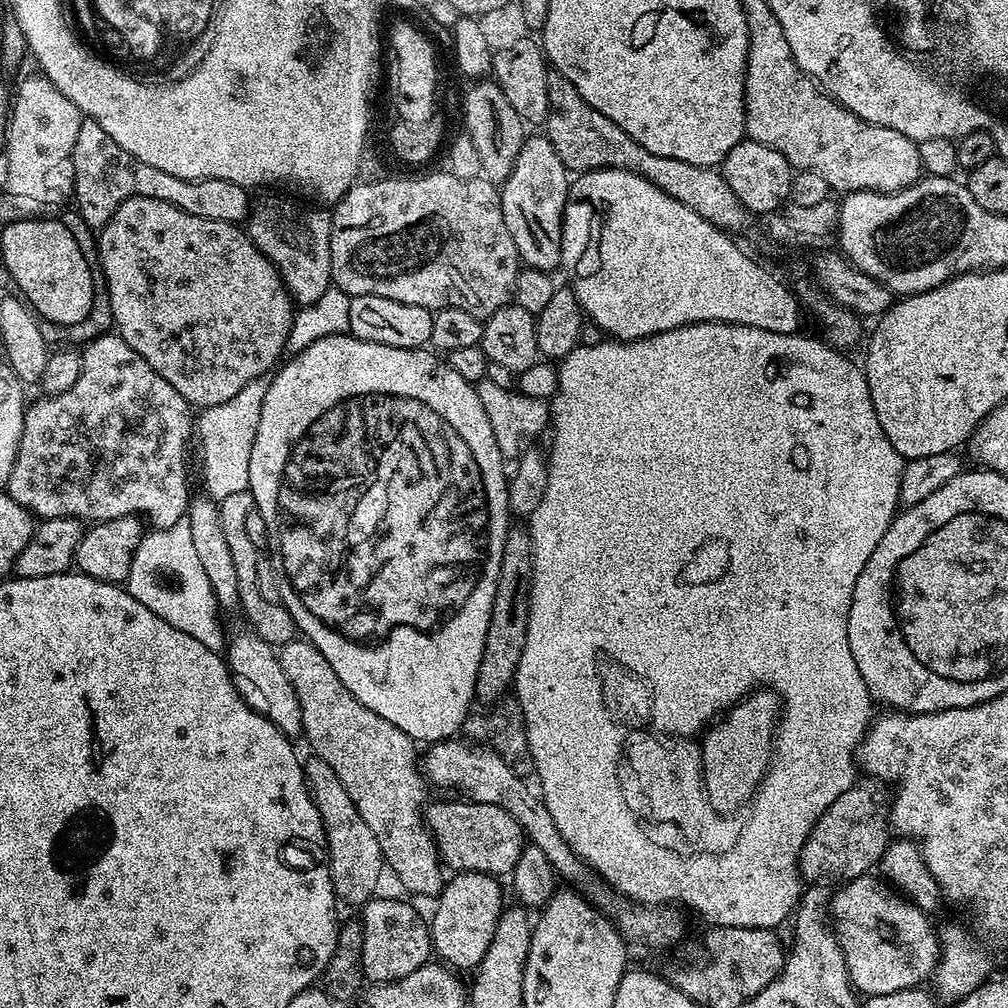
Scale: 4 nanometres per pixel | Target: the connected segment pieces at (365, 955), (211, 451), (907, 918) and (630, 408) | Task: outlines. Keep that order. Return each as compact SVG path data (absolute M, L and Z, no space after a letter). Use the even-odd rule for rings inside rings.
M373 898L363 905L362 966L369 981L385 984L406 974L414 974L433 955L432 933L429 925L404 900Z
M263 379L251 380L230 402L203 409L198 416L198 440L200 456L204 459L203 491L217 502L230 498L230 494L249 491L250 450L258 430L258 418L262 414L262 402L266 384Z
M865 874L863 876L856 876L854 879L841 883L837 892L833 891L830 896L830 927L836 933L838 942L844 951L846 958L846 966L848 967L848 974L852 978L852 987L857 993L863 994L865 997L881 996L882 994L894 994L898 990L906 990L907 988L914 988L923 985L924 979L931 977L936 971L937 964L940 963L940 938L937 929L932 929L929 913L912 903L911 900L900 895L899 892L893 890L879 875Z
M687 324L687 325L686 325L686 326L682 326L682 327L681 327L681 328L675 328L675 329L674 329L674 330L666 330L666 331L665 331L665 332L659 332L659 333L658 333L658 334L654 334L654 335L653 335L653 336L647 336L647 337L646 337L646 338L642 338L642 339L641 339L641 340L613 340L613 339L611 339L611 338L605 338L605 340L604 340L604 341L603 341L603 342L602 342L602 343L601 343L601 344L599 344L599 345L598 345L598 346L578 346L578 347L576 347L576 348L575 348L575 350L574 350L574 351L572 351L572 352L571 352L571 354L570 354L570 355L569 355L569 356L565 356L565 357L564 357L564 359L563 359L563 360L561 360L561 361L559 361L559 364L558 364L558 373L559 373L559 391L558 391L558 392L556 392L556 394L555 394L555 395L554 395L554 396L552 396L552 398L551 398L551 400L550 400L550 407L551 407L551 419L550 419L550 433L551 433L551 432L552 432L552 453L551 453L551 452L550 452L550 451L549 451L549 452L548 452L548 453L547 453L547 456L546 456L546 459L547 459L547 462L548 462L548 481L547 481L547 482L546 482L546 494L542 494L542 502L538 502L538 510L534 510L534 511L533 511L533 512L532 512L532 514L531 514L531 516L529 516L529 517L527 517L527 520L526 520L526 527L527 527L527 530L528 530L528 537L530 537L530 538L531 538L531 539L532 539L532 582L531 582L531 584L529 584L529 585L528 585L528 621L527 621L527 622L526 622L526 646L525 646L525 647L524 647L524 649L523 649L523 650L522 650L522 658L521 658L521 659L520 659L520 661L519 661L519 662L518 662L518 670L517 670L517 671L516 671L516 678L515 678L515 681L514 681L514 698L515 698L515 700L517 700L517 701L518 701L518 703L520 703L520 709L521 709L521 710L522 710L522 714L523 714L523 715L524 715L524 726L525 726L525 728L526 728L526 738L527 738L527 739L528 739L528 745L529 745L529 746L530 746L530 754L531 754L531 755L532 755L532 768L533 768L533 769L534 769L534 773L535 773L535 772L536 772L536 776L537 776L537 778L538 778L538 779L540 779L540 784L541 784L541 786L542 786L542 787L544 787L544 792L543 792L543 791L542 791L542 799L543 799L543 802L544 802L544 805L546 805L546 806L547 806L547 807L548 807L548 808L549 808L549 809L550 809L550 810L551 810L551 811L552 811L552 824L553 824L553 825L554 825L554 826L558 826L558 827L559 827L559 828L560 828L560 833L561 833L561 834L562 834L562 838L566 838L566 842L567 842L567 843L568 843L568 845L569 845L569 846L570 846L570 850L574 850L574 854L575 854L575 855L576 855L576 857L577 857L577 858L578 858L578 859L579 859L579 860L583 860L583 861L584 861L584 863L585 863L585 864L587 864L587 865L588 865L588 867L589 867L589 868L591 868L591 869L592 869L592 871L593 871L593 872L595 872L595 873L596 873L596 875L597 875L597 876L599 876L599 877L600 877L600 879L601 879L601 880L603 880L603 881L604 881L604 883L605 883L605 884L607 884L607 885L608 885L608 887L609 887L609 888L611 888L611 889L612 889L612 891L613 891L613 892L615 892L615 893L617 893L617 894L619 894L619 895L620 895L620 896L621 896L621 897L624 897L624 898L627 898L627 899L629 899L629 900L631 900L631 901L633 901L633 902L635 902L635 903L637 903L637 904L646 904L646 905L649 905L649 906L664 906L664 905L667 905L667 904L668 904L668 903L669 903L669 902L672 902L672 901L668 901L668 900L681 900L681 902L682 902L682 903L684 903L684 904L685 904L685 906L686 906L686 907L688 907L688 908L693 908L693 910L694 910L694 911L696 911L696 912L697 912L697 914L698 914L698 915L700 915L700 916L705 916L705 918L706 918L706 919L708 919L708 920L709 920L709 921L708 921L708 922L707 922L707 923L708 923L708 924L709 924L709 925L712 925L712 926L719 926L719 927L722 927L722 928L770 928L770 929L773 929L773 930L776 930L776 929L779 929L779 927L778 927L778 926L779 926L779 924L780 924L780 923L782 923L782 922L783 922L783 920L784 920L784 919L786 919L786 918L787 918L787 916L788 916L788 919L789 919L789 917L791 917L791 916L792 916L792 915L793 915L793 912L794 912L794 909L795 909L795 907L796 907L796 905L797 905L797 903L798 903L798 901L799 901L799 899L800 899L800 897L801 897L801 895L802 895L802 877L801 877L801 874L800 874L800 865L799 865L799 863L796 863L796 862L794 862L794 861L795 861L795 860L796 860L796 859L797 859L797 856L798 856L798 854L797 854L797 851L796 851L796 850L798 850L798 849L799 849L799 848L800 848L800 847L801 847L801 846L802 846L802 845L803 845L803 844L804 844L804 840L805 840L805 838L806 838L806 837L807 837L807 836L808 836L808 835L809 835L809 834L810 834L810 830L811 830L811 829L812 829L812 828L813 828L813 826L814 826L814 825L816 825L816 823L817 823L817 822L818 822L818 818L822 818L822 814L823 814L823 813L824 813L824 811L825 811L825 810L826 810L826 809L827 809L827 808L828 808L828 807L830 807L830 805L832 805L832 803L833 803L833 802L834 802L834 798L838 798L838 794L846 794L846 790L850 790L850 789L851 789L851 788L852 788L852 786L853 786L853 784L855 784L855 783L857 783L857 780L858 780L858 768L857 768L857 764L858 764L858 749L859 749L859 747L860 747L860 742L861 742L861 740L863 740L863 738L864 738L864 734L865 734L865 732L867 732L867 730L868 730L868 726L869 726L869 724L871 724L871 723L872 723L872 721L873 721L873 719L874 719L874 711L873 711L873 712L872 712L872 704L873 704L873 705L874 705L874 698L873 698L873 696L872 696L872 695L870 695L870 694L869 694L869 693L868 693L868 687L867 687L867 686L866 686L866 682L865 682L865 681L864 681L864 679L863 679L863 678L862 678L862 674L858 674L858 662L854 662L854 654L850 654L850 638L849 638L849 637L848 637L848 615L849 615L849 614L850 614L850 602L851 602L851 601L852 601L852 595L853 595L853 594L854 594L854 586L855 586L855 585L856 585L856 583L857 583L857 582L858 582L858 574L862 574L862 570L863 570L863 569L864 569L864 567L865 567L865 566L866 566L866 562L870 562L870 554L874 554L874 546L878 546L878 542L882 542L882 534L886 534L886 530L887 530L887 529L888 529L888 527L890 527L890 526L891 526L891 524L892 524L892 521L893 521L893 519L894 519L894 515L895 515L895 514L896 514L896 513L897 513L897 510L898 510L898 505L899 505L899 504L900 504L900 483L901 483L901 482L902 482L902 470L903 470L903 469L904 469L904 465L905 465L905 463L906 463L906 461L905 461L905 459L904 459L904 457L902 457L902 456L899 456L899 454L897 454L897 452L896 452L896 451L895 451L895 450L894 450L894 446L890 446L890 438L886 438L886 434L885 434L885 433L884 433L884 431L883 431L883 430L882 430L882 426L881 426L881 425L880 425L880 423L879 423L879 422L878 422L878 414L874 414L874 402L873 402L873 401L872 401L872 399L871 399L871 398L870 398L870 390L869 390L869 389L868 389L868 383L867 383L867 382L866 382L866 378L865 378L865 377L864 377L864 373L863 373L863 371L862 371L862 368L861 368L861 365L860 365L860 364L859 364L859 363L857 363L857 361L856 361L856 364L855 364L855 362L854 362L854 361L852 361L852 360L847 360L847 358L846 358L846 357L844 357L844 356L847 356L847 355L845 355L845 353L844 353L844 352L843 352L843 351L840 351L840 350L837 350L837 349L835 349L835 348L833 348L833 347L831 347L831 346L829 346L829 345L828 345L828 344L827 344L827 343L825 343L825 341L824 341L824 340L823 340L823 339L820 339L820 338L817 338L817 340L811 340L811 338L810 338L810 337L808 337L808 336L804 336L804 335L805 335L805 334L774 334L774 333L773 333L773 332L771 332L771 331L770 331L770 330L758 330L758 329L757 329L757 328L755 328L755 327L754 327L754 326L742 326L742 325L741 325L741 324ZM760 689L764 689L764 690L771 690L771 691L773 691L773 692L775 692L775 693L776 693L776 695L777 695L777 696L779 696L779 697L780 697L780 699L781 699L781 701L782 701L782 711L781 711L781 714L780 714L780 718L779 718L779 721L778 721L778 723L777 723L777 726L776 726L776 735L775 735L775 737L774 737L774 755L773 755L773 757L772 757L772 759L771 759L771 761L770 761L770 767L769 767L769 770L768 770L768 773L767 773L767 774L766 774L766 787L764 787L764 797L763 797L763 798L762 798L762 799L760 799L760 800L759 800L759 801L758 801L758 802L759 802L759 803L760 803L760 806L762 806L762 808L764 808L764 814L760 814L760 816L758 816L758 818L756 818L756 829L758 829L758 830L757 830L757 832L756 832L756 834L758 834L758 831L760 831L760 832L768 832L768 834L774 834L774 839L775 839L775 858L776 858L776 862L768 862L768 864L766 864L766 868L764 868L764 870L762 870L762 874L756 874L756 870L754 870L754 868L748 868L748 866L742 866L742 868L734 868L734 866L728 866L728 868L708 868L708 866L698 866L698 864L696 864L696 862L694 862L694 852L692 852L692 832L694 832L694 828L698 828L698 830L700 830L700 826L704 826L704 824L700 824L700 822L702 822L702 820L700 820L700 818L702 818L702 814L700 814L700 808L698 808L698 812L696 812L696 816L694 816L694 818L692 818L692 822L686 822L686 818L684 818L684 800L686 800L686 796L688 796L688 794L684 794L684 792L688 792L688 790L690 790L690 788L702 788L702 787L703 787L703 786L704 786L704 770L703 770L703 768L701 768L701 767L700 767L700 744L699 744L699 743L696 743L696 742L694 742L694 743L692 743L692 742L690 742L690 741L688 741L688 740L680 740L680 736L692 736L692 735L694 735L694 734L695 734L695 732L696 732L696 731L698 731L698 732L697 732L697 733L699 733L699 732L700 732L700 731L701 731L701 729L703 729L703 728L704 728L704 727L705 727L705 726L708 726L708 725L711 725L711 724L712 724L712 723L713 723L713 721L715 721L715 720L716 720L716 719L717 719L717 717L719 717L719 716L720 716L720 715L721 715L721 714L723 714L723 713L725 713L725 712L727 712L727 711L728 711L728 709L729 709L729 708L731 708L731 707L732 707L732 705L733 705L733 704L736 704L736 703L738 703L738 701L740 701L740 700L743 700L743 699L744 699L744 697L745 697L745 696L747 696L747 695L748 695L748 693L749 693L749 692L751 692L751 691L753 691L753 690L760 690Z

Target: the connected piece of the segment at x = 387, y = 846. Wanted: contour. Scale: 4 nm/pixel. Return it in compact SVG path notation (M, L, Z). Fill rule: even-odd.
M297 638L292 642L283 645L278 652L280 658L280 665L283 670L286 671L286 676L291 682L294 688L295 697L298 698L300 717L302 718L303 726L301 728L304 739L306 738L309 746L312 748L311 753L315 756L322 758L324 762L338 775L338 780L342 782L342 786L345 787L347 794L350 795L350 800L354 802L355 808L362 816L362 820L366 822L366 826L369 827L371 834L378 841L381 859L385 862L385 865L394 872L397 880L410 892L414 894L422 894L424 896L435 897L442 889L444 885L444 877L442 878L442 872L440 870L442 862L439 858L439 852L436 850L435 840L432 838L431 833L427 829L427 825L424 821L424 805L427 801L426 790L428 791L427 781L423 777L423 773L420 771L420 764L418 761L418 752L416 756L415 741L412 740L404 731L399 730L398 726L394 726L392 722L387 722L386 718L382 718L380 714L375 714L369 707L361 704L361 702L354 697L345 686L342 684L342 680L334 674L334 668L330 666L326 658L322 657L321 652L308 641Z

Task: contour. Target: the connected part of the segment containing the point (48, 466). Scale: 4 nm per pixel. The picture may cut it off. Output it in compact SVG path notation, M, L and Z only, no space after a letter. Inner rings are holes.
M119 334L111 335L100 336L82 348L81 373L70 390L25 407L22 438L6 495L40 520L69 516L99 522L138 516L153 529L169 528L185 519L188 511L188 439L194 436L194 409L138 350L130 350Z

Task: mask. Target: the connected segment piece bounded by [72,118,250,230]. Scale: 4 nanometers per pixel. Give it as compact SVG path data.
M84 118L78 126L78 142L74 142L74 201L80 207L80 216L93 230L99 230L110 222L114 210L132 196L158 198L170 202L186 214L198 214L198 218L214 218L222 222L240 224L247 221L250 211L249 189L241 184L225 180L183 180L158 170L158 166L146 166L134 158L98 122Z

